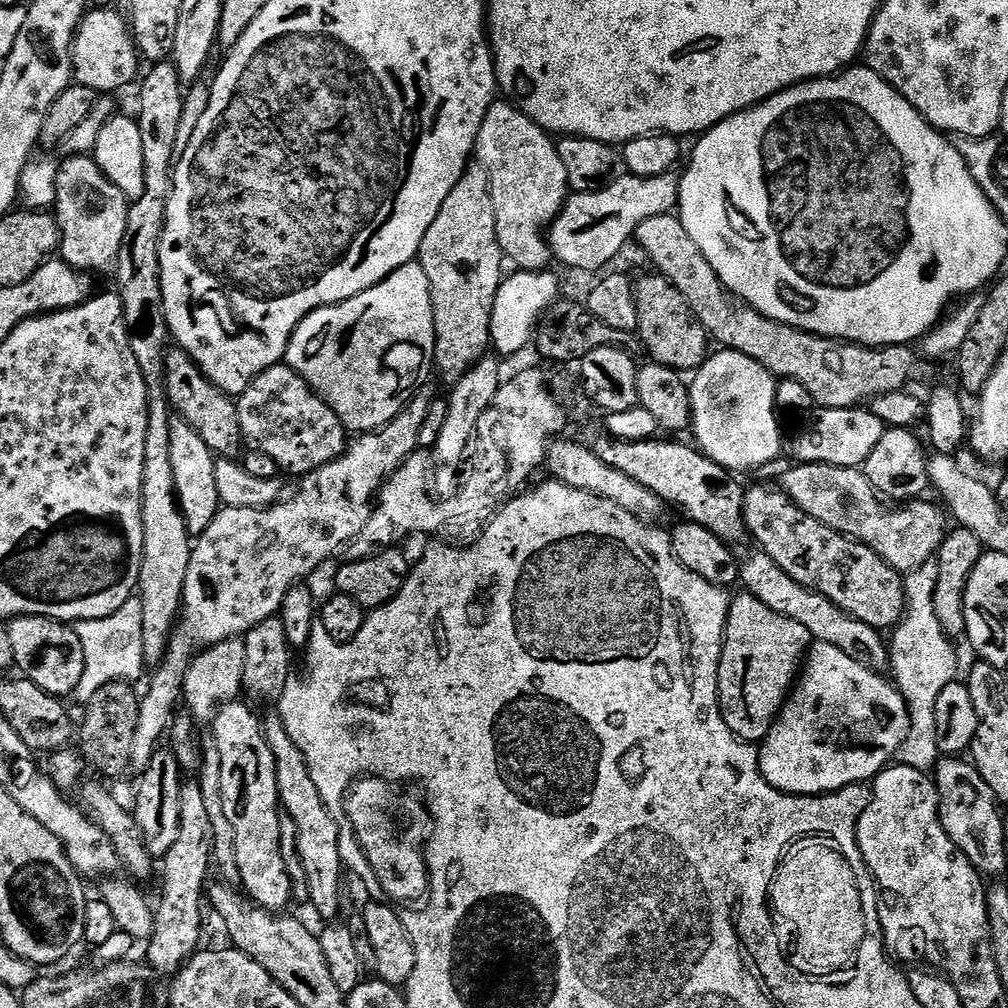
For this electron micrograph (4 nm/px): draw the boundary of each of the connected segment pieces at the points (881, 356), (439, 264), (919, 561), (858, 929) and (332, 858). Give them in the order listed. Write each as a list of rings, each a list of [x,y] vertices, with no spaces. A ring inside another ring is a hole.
[[[669,214],[650,218],[638,226],[634,237],[635,243],[640,243],[640,248],[652,259],[652,264],[657,273],[667,278],[676,289],[686,298],[690,310],[706,329],[709,337],[716,340],[717,345],[723,346],[729,352],[746,354],[746,358],[754,358],[773,376],[780,380],[793,380],[802,382],[806,390],[810,390],[813,405],[823,408],[852,408],[867,405],[874,398],[882,394],[903,392],[909,387],[908,379],[916,372],[916,356],[907,344],[889,344],[887,346],[869,346],[854,344],[847,340],[834,340],[830,336],[815,336],[813,332],[803,332],[789,324],[766,318],[754,306],[750,306],[738,294],[734,294],[718,278],[718,274],[706,262],[702,250],[694,246],[694,242],[686,234],[686,226],[682,226],[679,215]]]
[[[479,162],[469,163],[468,169],[458,178],[458,186],[450,190],[438,218],[430,222],[422,246],[418,263],[426,270],[430,278],[430,298],[434,310],[434,334],[436,335],[436,359],[434,368],[437,373],[448,379],[448,382],[461,380],[483,356],[489,355],[491,345],[491,314],[494,311],[495,295],[498,294],[504,270],[504,252],[502,241],[496,232],[496,215],[494,198],[490,198],[490,178],[488,171]]]
[[[793,463],[778,480],[778,487],[810,518],[823,520],[843,536],[849,536],[874,550],[891,568],[901,574],[916,571],[929,563],[948,533],[945,513],[927,499],[907,501],[891,508],[870,486],[869,479],[859,468],[826,464]],[[824,488],[829,496],[824,496]],[[833,508],[833,512],[828,512]],[[824,512],[828,512],[824,514]]]
[[[806,836],[785,851],[772,879],[770,908],[781,925],[789,924],[793,928],[793,944],[787,945],[786,955],[792,968],[798,970],[801,976],[819,978],[825,984],[845,984],[854,978],[858,966],[858,950],[862,950],[866,932],[867,915],[862,911],[862,897],[859,879],[854,878],[850,862],[846,862],[836,845],[823,836]]]
[[[279,718],[265,719],[262,727],[266,742],[270,746],[270,754],[274,756],[280,807],[289,814],[297,827],[297,856],[301,859],[309,887],[307,903],[316,907],[317,914],[324,922],[335,921],[340,912],[340,874],[344,874],[346,870],[338,850],[340,824],[330,814],[326,802],[322,802],[322,794],[318,794],[318,786],[314,786],[314,778],[310,778],[306,758],[302,750],[294,746],[294,738],[286,734],[284,723]]]

